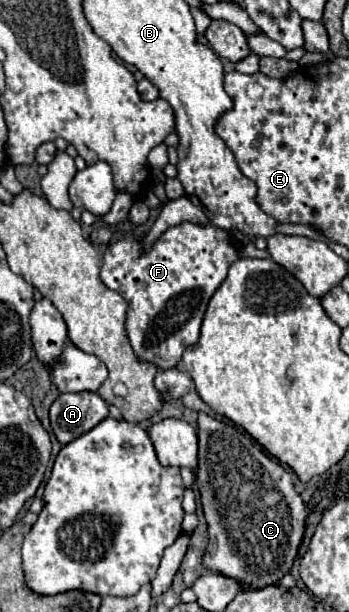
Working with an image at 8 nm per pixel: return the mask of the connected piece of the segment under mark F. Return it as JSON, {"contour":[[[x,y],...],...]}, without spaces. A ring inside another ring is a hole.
{"contour":[[[180,223],[176,227],[170,227],[154,241],[150,251],[144,251],[142,239],[136,237],[124,237],[116,243],[110,243],[104,253],[104,265],[100,277],[108,289],[118,291],[128,301],[126,329],[134,353],[140,359],[158,365],[160,369],[176,367],[182,359],[184,349],[192,347],[198,341],[208,301],[214,295],[214,291],[222,285],[228,267],[236,259],[240,259],[240,249],[234,245],[232,235],[226,229],[214,227],[210,223],[206,225]]]}

